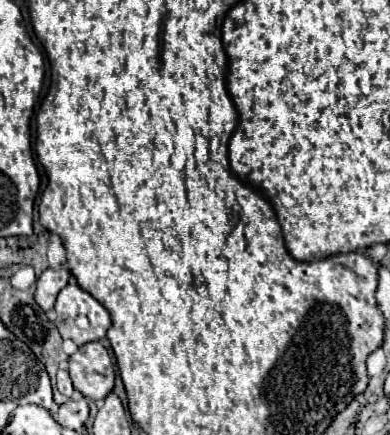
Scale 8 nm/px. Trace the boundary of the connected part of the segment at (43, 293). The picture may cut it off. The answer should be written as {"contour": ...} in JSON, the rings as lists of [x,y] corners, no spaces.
{"contour":[[[47,269],[43,275],[37,279],[37,289],[35,289],[35,301],[43,311],[53,309],[57,293],[67,285],[69,281],[69,271],[67,269]]]}

